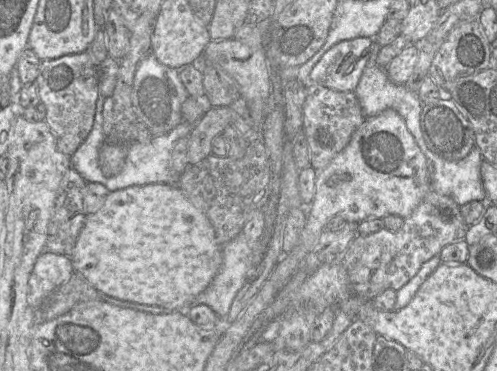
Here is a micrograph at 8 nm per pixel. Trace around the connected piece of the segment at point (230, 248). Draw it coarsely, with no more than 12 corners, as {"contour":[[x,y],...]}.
{"contour":[[241,232],[222,247],[222,265],[192,305],[225,318],[252,274]]}

